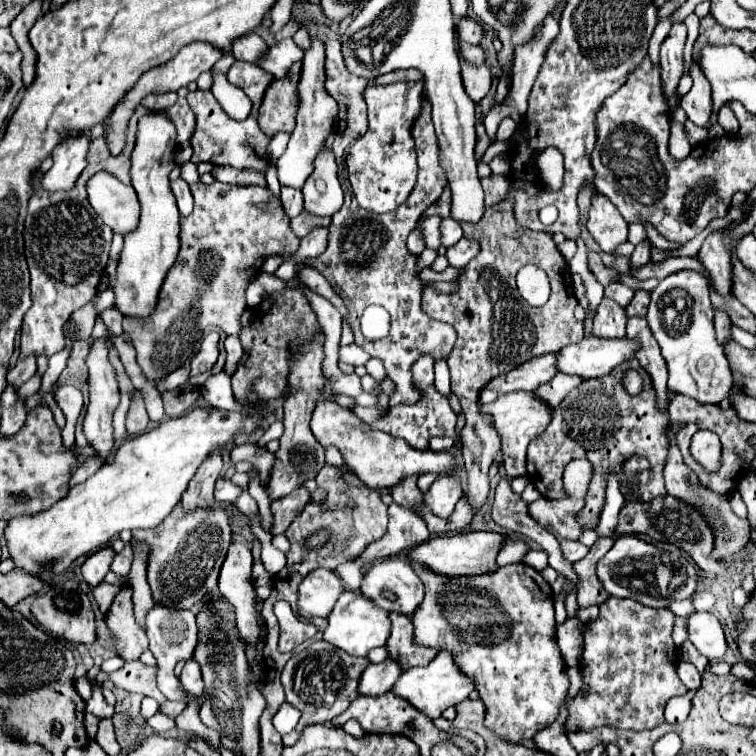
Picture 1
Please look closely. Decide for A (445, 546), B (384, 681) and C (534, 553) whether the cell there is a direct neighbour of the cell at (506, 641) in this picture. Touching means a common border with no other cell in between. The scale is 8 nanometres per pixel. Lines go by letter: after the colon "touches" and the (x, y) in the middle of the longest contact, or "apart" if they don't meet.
A: touches (447, 575)
B: apart
C: touches (531, 566)

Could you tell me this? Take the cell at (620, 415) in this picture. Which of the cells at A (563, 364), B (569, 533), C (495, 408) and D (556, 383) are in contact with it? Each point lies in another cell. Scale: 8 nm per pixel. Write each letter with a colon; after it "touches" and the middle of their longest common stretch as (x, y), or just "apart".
A: touches (609, 371)
B: touches (552, 498)
C: touches (533, 439)
D: touches (568, 393)

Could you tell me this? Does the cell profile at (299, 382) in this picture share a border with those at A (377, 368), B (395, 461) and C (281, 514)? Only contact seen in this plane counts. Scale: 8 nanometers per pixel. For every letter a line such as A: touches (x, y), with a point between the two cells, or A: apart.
A: apart
B: touches (312, 430)
C: touches (288, 494)

